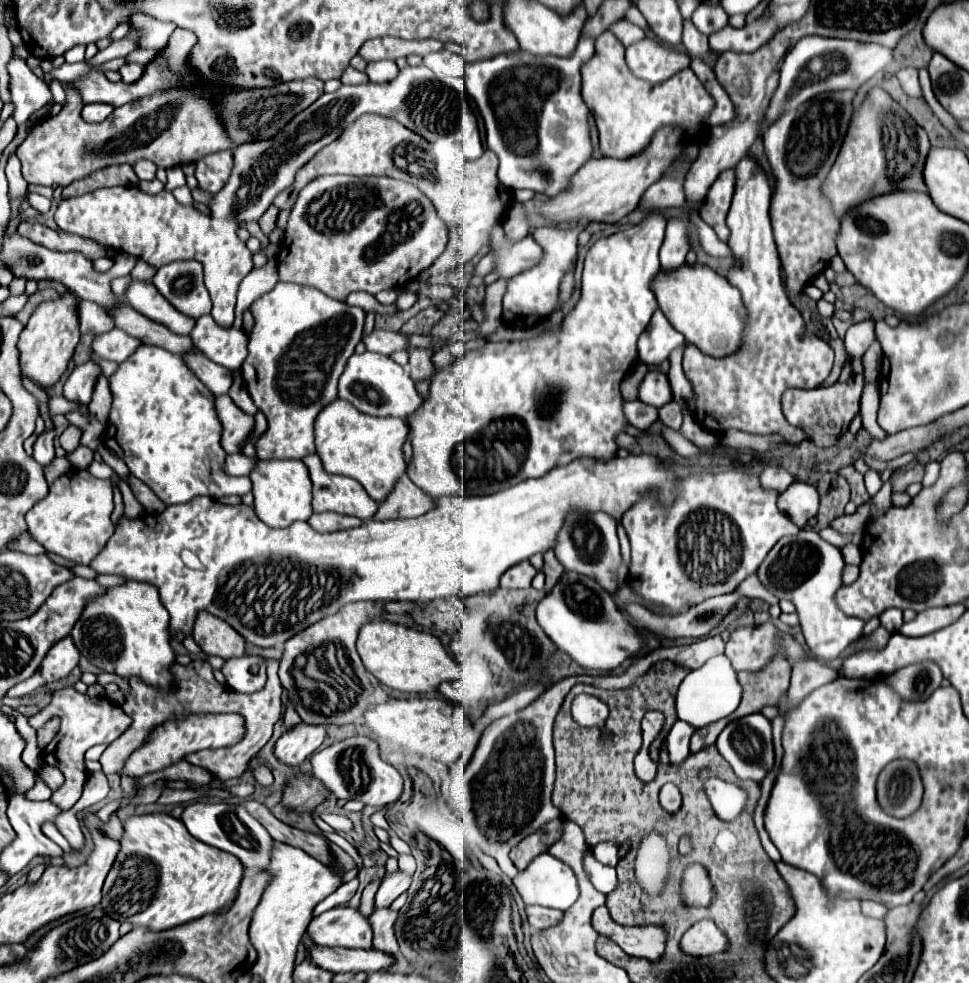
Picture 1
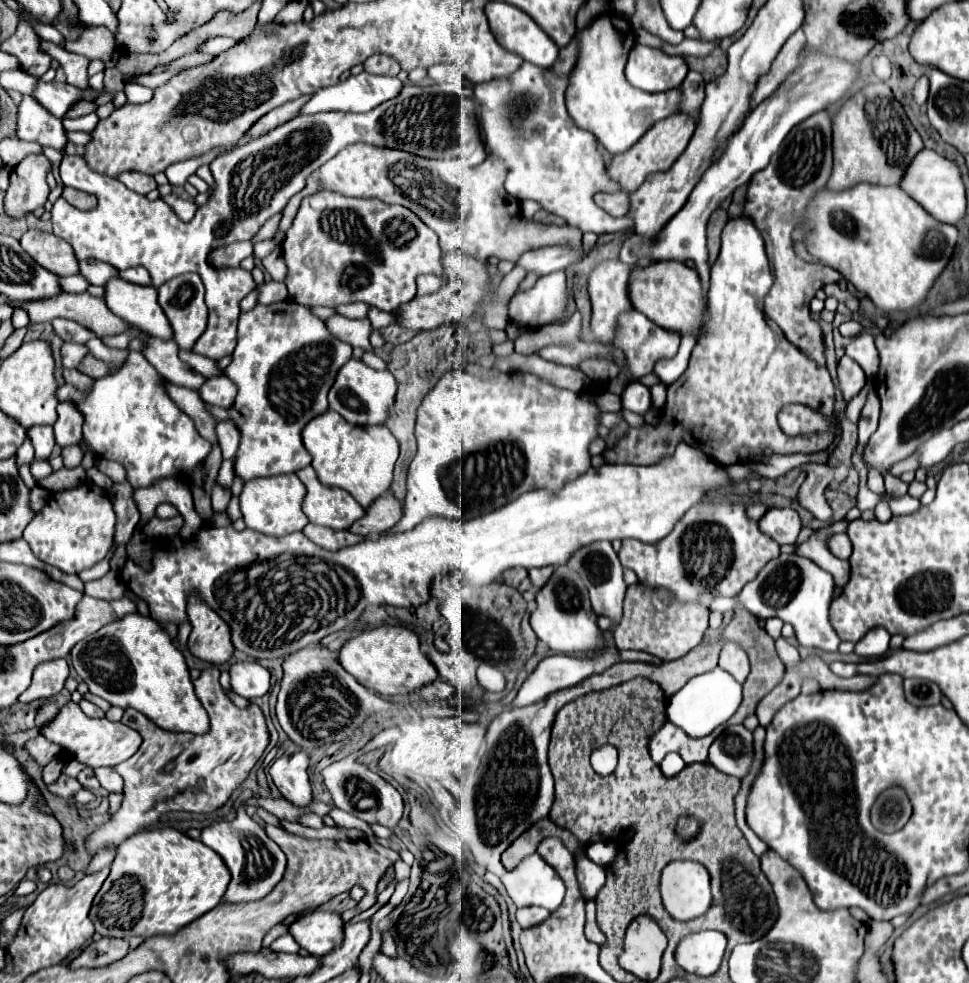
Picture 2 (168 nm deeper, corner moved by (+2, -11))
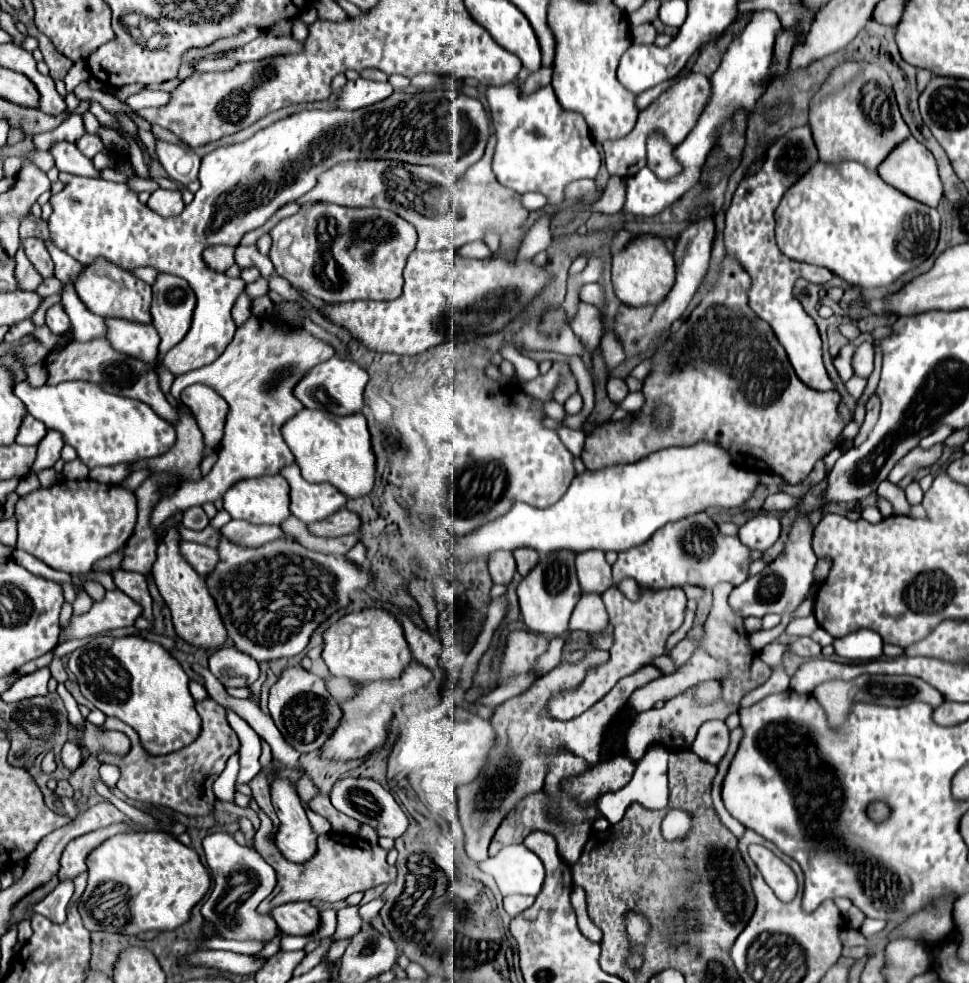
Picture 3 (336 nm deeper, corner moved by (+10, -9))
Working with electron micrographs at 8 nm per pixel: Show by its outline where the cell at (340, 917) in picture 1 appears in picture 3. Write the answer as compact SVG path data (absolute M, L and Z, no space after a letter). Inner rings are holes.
M290 902L272 910L278 928L290 936L314 936L320 928L320 914L310 902Z

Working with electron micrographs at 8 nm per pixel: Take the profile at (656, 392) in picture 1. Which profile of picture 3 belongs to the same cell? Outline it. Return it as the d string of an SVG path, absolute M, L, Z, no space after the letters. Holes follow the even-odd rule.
M608 378L608 384L606 384L606 392L608 392L608 398L616 404L620 404L626 396L628 396L628 386L622 378Z

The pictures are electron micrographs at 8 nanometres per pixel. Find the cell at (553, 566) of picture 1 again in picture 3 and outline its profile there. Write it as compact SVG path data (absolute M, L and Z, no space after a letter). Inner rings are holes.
M516 550L514 558L516 558L516 564L518 564L518 572L522 576L526 576L538 564L538 560L540 560L534 550Z

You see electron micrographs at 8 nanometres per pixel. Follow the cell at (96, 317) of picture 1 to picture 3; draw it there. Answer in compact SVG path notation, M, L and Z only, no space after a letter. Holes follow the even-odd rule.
M54 304L54 306L48 308L48 312L46 312L46 326L48 326L50 332L56 334L56 336L64 336L64 334L70 332L72 324L70 324L70 318L68 318L68 314L64 312L62 304Z

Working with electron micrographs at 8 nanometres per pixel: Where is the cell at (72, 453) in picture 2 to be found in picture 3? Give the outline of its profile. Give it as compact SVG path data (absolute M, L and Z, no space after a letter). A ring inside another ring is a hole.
M72 460L72 462L66 462L64 464L64 470L62 470L62 476L68 478L68 480L80 480L80 478L88 478L88 466L84 466L84 462L80 460Z

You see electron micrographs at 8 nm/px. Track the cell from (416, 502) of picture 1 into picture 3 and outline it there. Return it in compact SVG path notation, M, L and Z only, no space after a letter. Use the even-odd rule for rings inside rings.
M344 508L340 510L340 514L332 514L332 518L326 518L324 522L314 522L308 528L312 530L312 534L320 534L320 536L346 536L358 532L360 526L362 526L362 518L356 512Z

